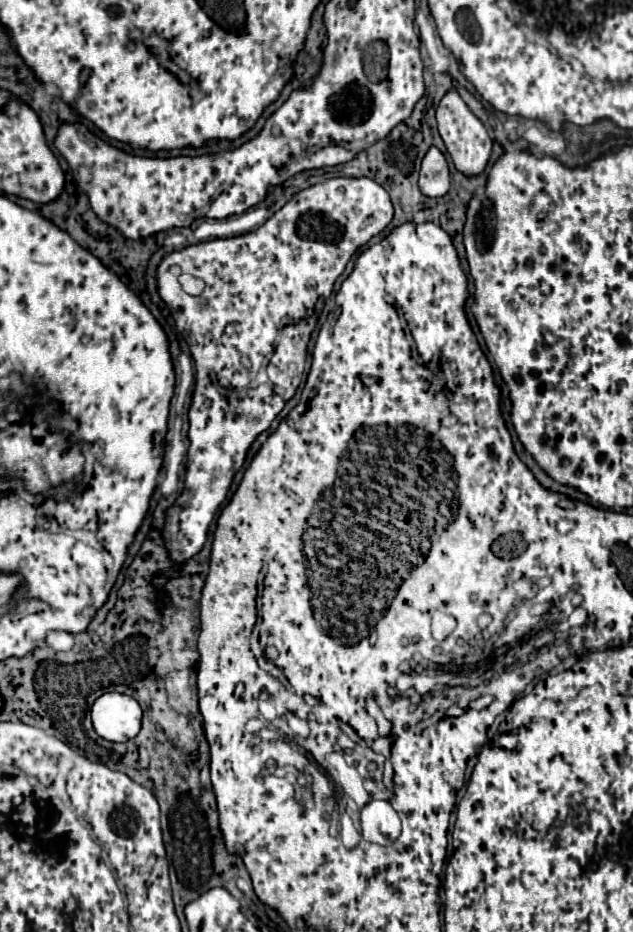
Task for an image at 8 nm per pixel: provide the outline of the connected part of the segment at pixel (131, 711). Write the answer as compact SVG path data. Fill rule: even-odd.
M104 693L92 705L92 723L96 733L112 743L124 743L138 735L142 709L134 697L122 693Z

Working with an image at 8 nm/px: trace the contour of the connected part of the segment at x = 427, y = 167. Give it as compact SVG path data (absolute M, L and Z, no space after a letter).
M432 147L420 169L420 191L426 197L442 197L450 189L450 173L448 173L448 161L446 157Z

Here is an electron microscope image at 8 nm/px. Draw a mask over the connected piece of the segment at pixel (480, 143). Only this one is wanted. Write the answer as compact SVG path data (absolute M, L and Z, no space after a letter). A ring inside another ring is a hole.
M448 91L444 95L444 99L440 101L438 107L438 131L440 137L444 139L444 145L454 161L454 167L466 175L466 177L476 177L482 175L488 161L490 161L490 153L492 153L492 139L486 133L484 125L474 117L474 113L466 107L466 103L462 101L462 97L456 91Z

